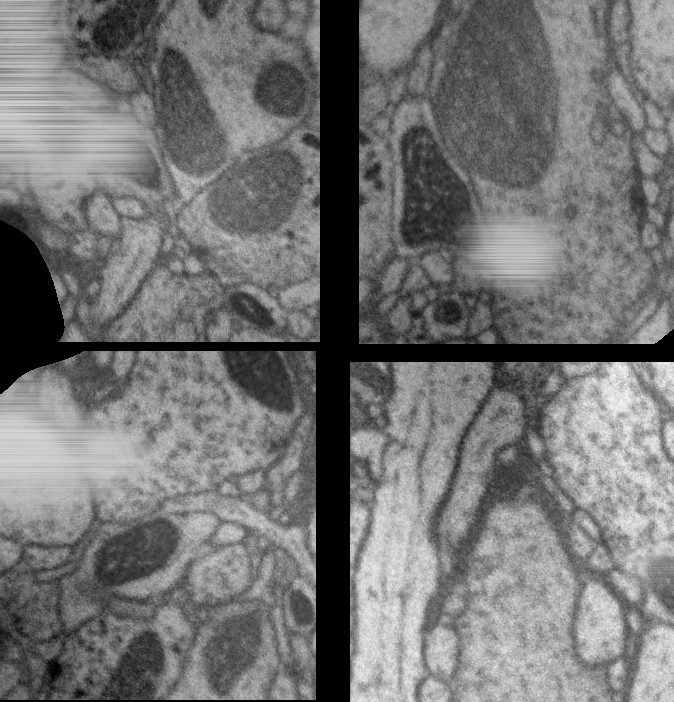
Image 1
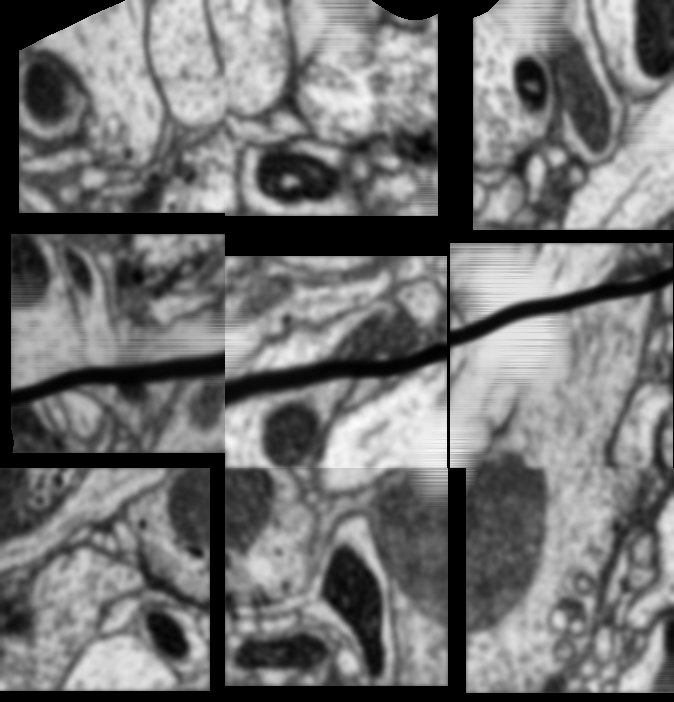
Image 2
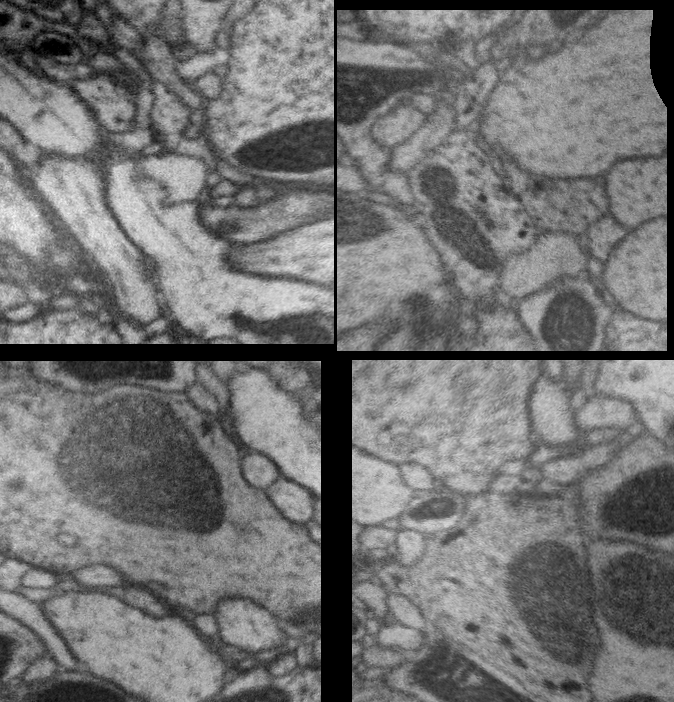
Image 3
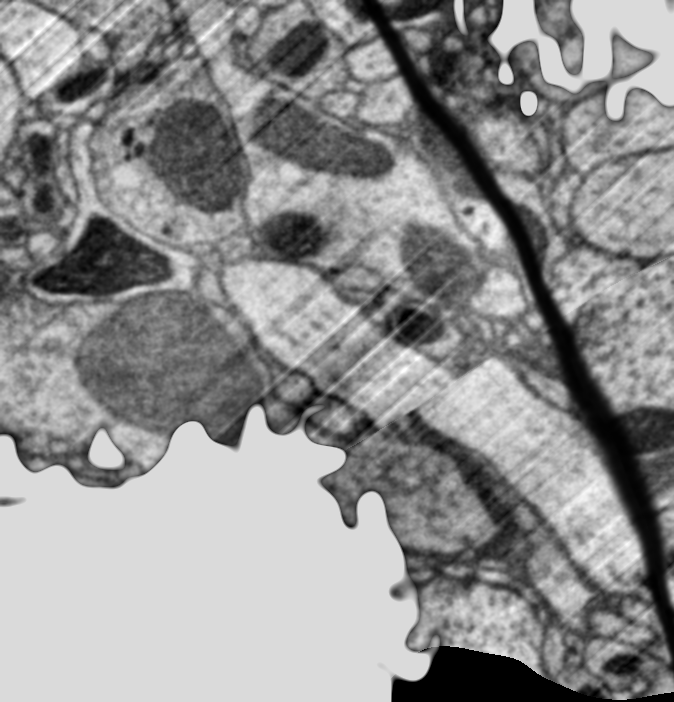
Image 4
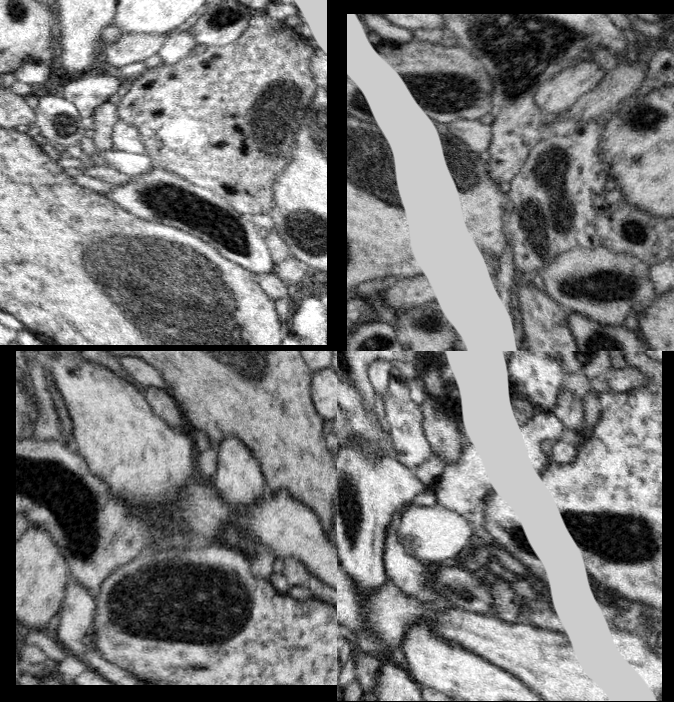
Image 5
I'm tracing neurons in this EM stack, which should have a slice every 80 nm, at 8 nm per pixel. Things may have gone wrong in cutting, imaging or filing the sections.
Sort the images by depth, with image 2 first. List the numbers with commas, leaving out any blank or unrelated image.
2, 4, 1, 3, 5

